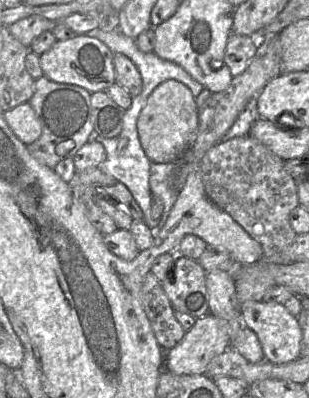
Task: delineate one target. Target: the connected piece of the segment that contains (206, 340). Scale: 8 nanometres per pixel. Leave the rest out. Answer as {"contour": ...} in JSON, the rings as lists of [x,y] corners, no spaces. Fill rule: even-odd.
{"contour":[[[208,313],[196,319],[177,345],[164,351],[163,368],[175,375],[203,375],[211,360],[229,347],[227,324]]]}

